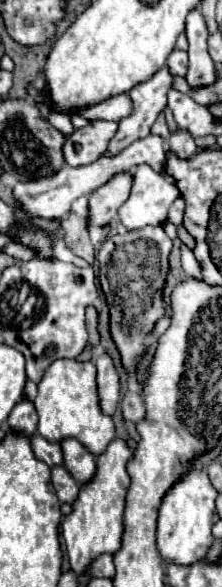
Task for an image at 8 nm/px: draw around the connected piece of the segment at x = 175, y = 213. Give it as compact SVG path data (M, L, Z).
M179 195L169 209L169 221L175 223L175 225L181 225L183 223L183 213L185 213L185 201Z

